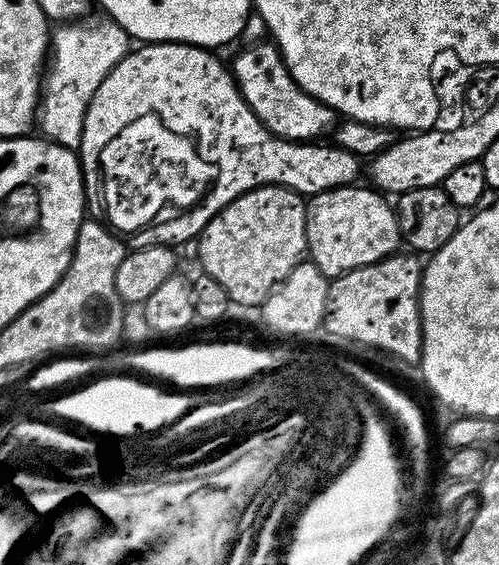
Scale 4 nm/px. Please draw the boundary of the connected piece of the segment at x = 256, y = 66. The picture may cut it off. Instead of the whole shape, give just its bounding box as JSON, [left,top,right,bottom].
[229,44,337,143]

